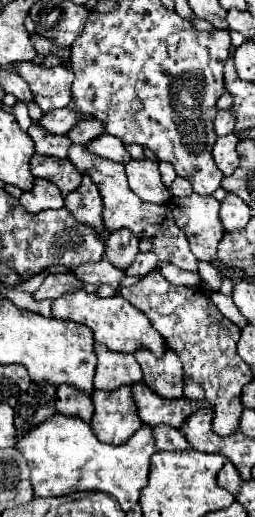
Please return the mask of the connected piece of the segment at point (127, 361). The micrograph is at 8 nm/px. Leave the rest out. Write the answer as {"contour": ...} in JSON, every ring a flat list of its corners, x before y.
{"contour":[[96,344,96,356,98,366,94,388,114,390,118,386,132,386,142,382,142,368,136,364,134,354,110,352,108,348,102,348,102,344]]}

